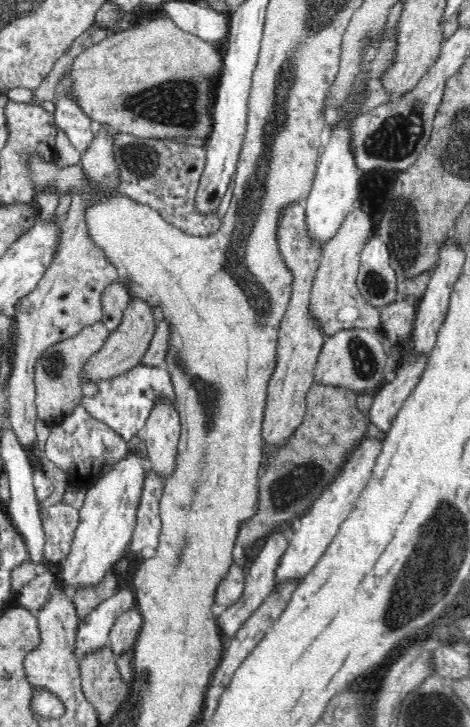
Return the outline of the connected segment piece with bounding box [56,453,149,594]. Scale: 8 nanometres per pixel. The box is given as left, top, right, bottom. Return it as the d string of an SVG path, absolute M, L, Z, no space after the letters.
M146 454L126 455L87 489L84 504L78 510L79 520L72 538L72 548L61 561L60 574L56 574L56 580L64 591L72 594L78 587L99 583L125 554L124 550L130 544L136 526L144 476L149 468L147 463Z

